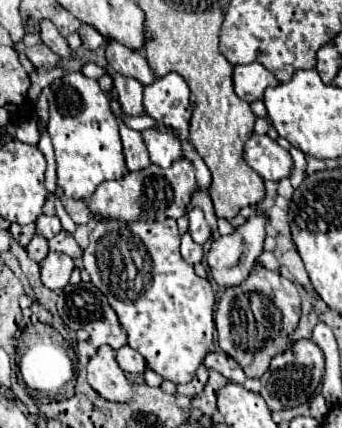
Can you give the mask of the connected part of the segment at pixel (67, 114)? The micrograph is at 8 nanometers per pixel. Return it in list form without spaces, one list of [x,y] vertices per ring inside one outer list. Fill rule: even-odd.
[[[70,72],[60,80],[54,80],[52,86],[54,90],[48,98],[48,134],[56,152],[58,186],[68,198],[88,200],[98,184],[104,180],[120,180],[126,174],[118,120],[112,114],[108,96],[102,92],[98,82],[86,78],[82,72]]]

